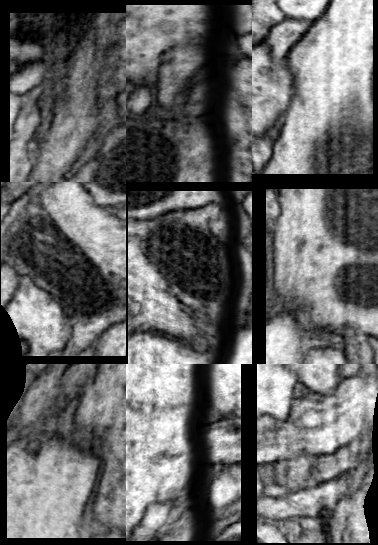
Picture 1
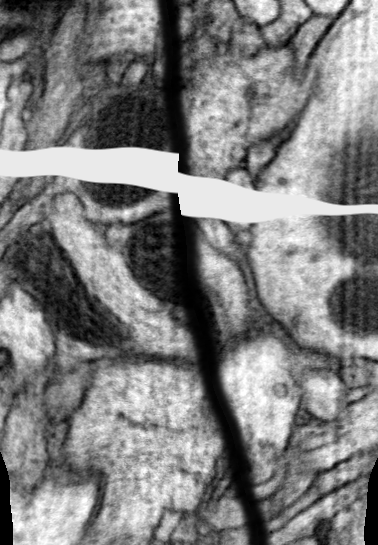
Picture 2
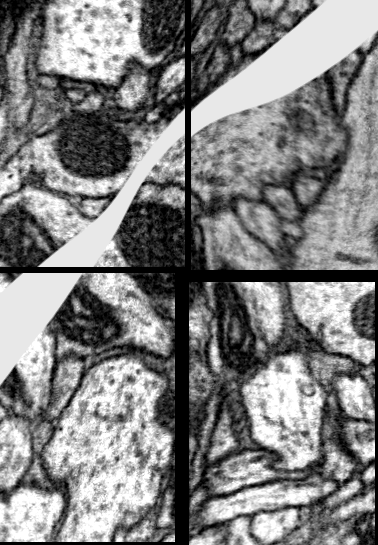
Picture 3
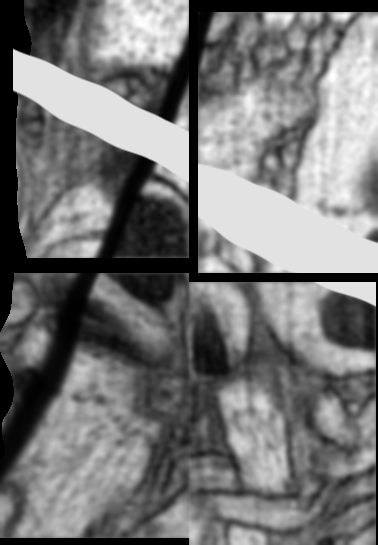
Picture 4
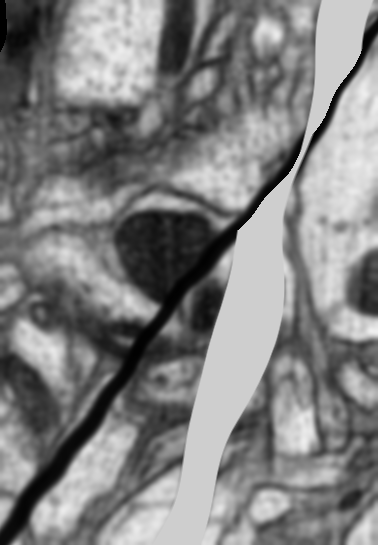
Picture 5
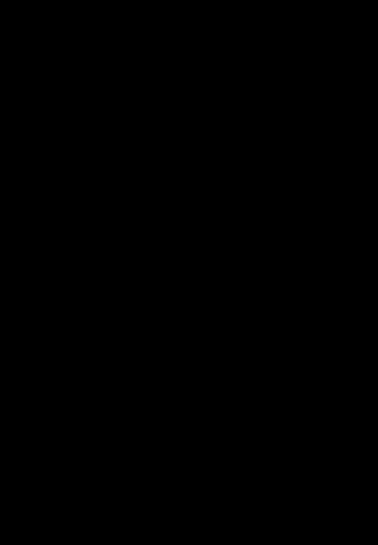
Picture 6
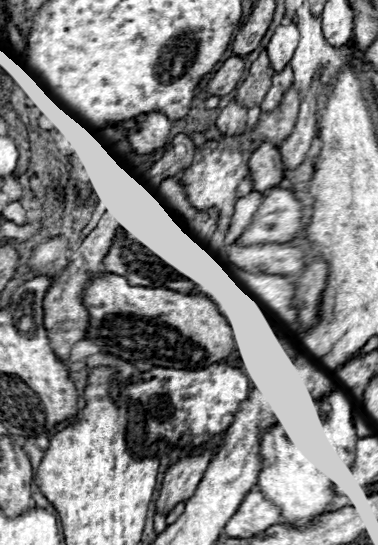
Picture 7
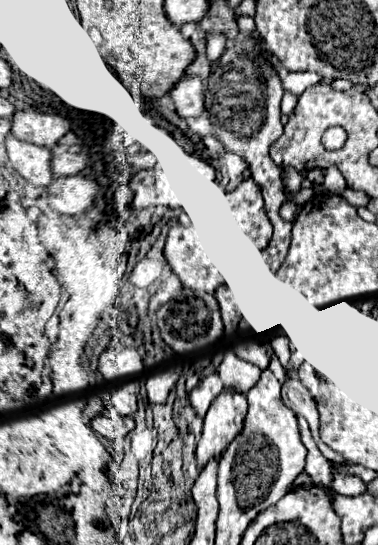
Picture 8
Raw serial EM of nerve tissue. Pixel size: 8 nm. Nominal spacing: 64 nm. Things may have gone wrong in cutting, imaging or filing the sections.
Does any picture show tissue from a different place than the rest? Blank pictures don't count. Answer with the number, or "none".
8

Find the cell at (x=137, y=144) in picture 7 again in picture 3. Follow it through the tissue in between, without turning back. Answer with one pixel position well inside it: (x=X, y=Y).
(x=131, y=95)

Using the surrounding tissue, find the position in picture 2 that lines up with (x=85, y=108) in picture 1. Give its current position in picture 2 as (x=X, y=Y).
(x=76, y=73)

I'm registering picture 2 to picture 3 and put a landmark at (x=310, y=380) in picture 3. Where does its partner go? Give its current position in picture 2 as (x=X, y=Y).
(x=283, y=380)

